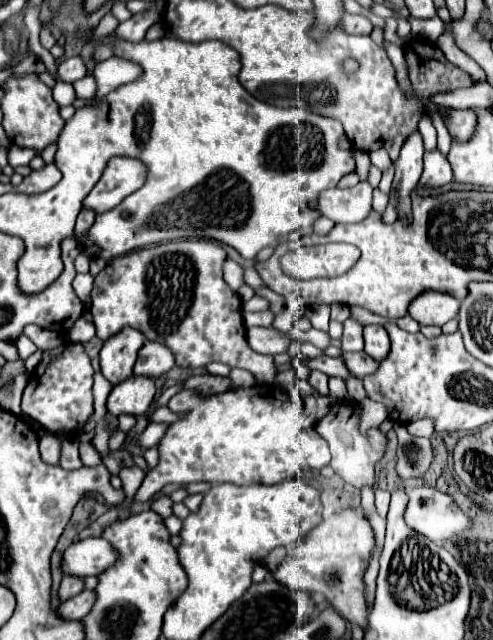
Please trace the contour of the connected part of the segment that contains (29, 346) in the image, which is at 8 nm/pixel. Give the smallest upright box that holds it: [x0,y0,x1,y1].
[16,335,36,361]

